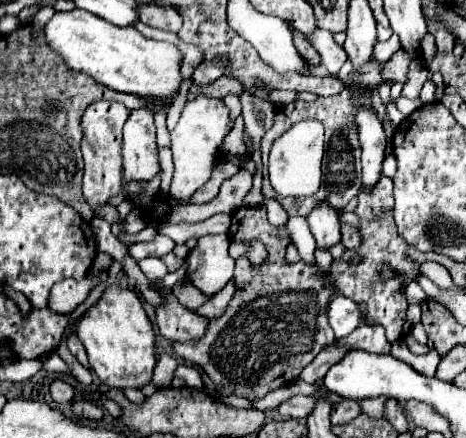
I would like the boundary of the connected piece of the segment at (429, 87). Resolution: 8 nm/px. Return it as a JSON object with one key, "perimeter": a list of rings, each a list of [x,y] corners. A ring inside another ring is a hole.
{"perimeter":[[[427,80],[420,91],[420,98],[424,104],[436,102],[436,85]]]}

